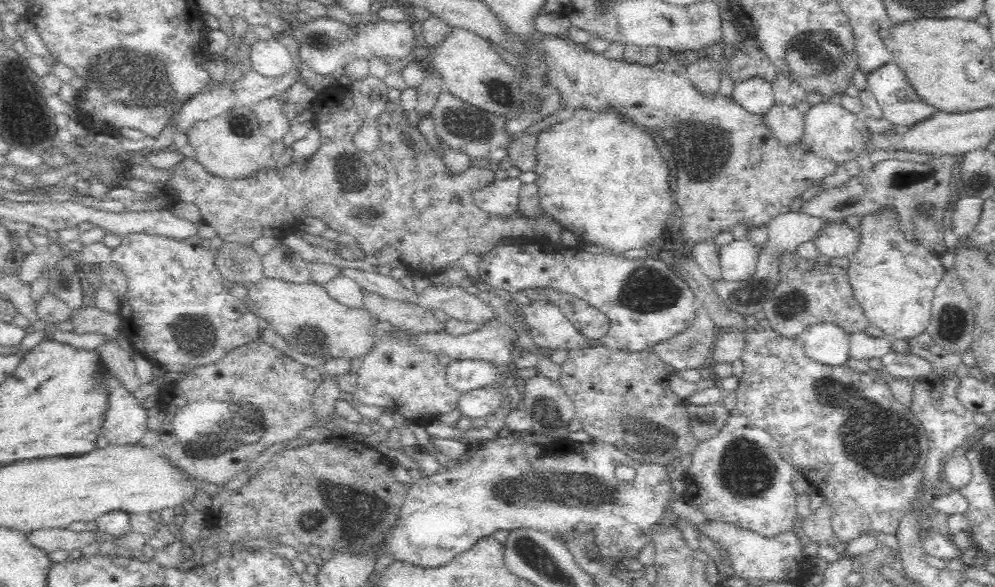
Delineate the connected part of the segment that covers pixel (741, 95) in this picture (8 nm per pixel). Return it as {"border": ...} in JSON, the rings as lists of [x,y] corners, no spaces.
{"border":[[[753,78],[735,83],[729,98],[748,114],[760,117],[767,115],[773,107],[772,90],[766,81]]]}

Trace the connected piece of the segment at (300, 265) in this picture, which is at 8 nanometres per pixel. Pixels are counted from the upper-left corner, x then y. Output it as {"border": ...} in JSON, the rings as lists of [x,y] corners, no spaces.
{"border":[[[279,243],[261,258],[264,278],[304,284],[311,282],[307,262],[294,254],[286,244]]]}

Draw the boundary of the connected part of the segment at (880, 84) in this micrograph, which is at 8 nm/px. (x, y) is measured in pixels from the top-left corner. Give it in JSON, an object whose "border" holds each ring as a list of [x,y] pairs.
{"border":[[[895,62],[885,64],[878,71],[871,72],[871,75],[867,76],[867,85],[864,89],[874,95],[880,103],[886,120],[903,130],[919,126],[920,123],[927,122],[941,111],[918,96],[915,88],[906,80],[904,73]]]}

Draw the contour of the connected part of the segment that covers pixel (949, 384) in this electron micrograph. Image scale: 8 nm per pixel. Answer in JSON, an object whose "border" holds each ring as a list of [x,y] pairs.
{"border":[[[927,332],[912,339],[908,344],[908,353],[924,358],[930,363],[930,370],[924,376],[911,380],[912,394],[909,409],[916,415],[924,427],[929,440],[928,464],[925,476],[918,486],[930,486],[931,481],[941,481],[941,467],[948,457],[958,453],[977,434],[979,429],[973,421],[973,413],[960,401],[957,395],[962,381],[975,375],[975,372],[966,367],[958,355],[942,351]]]}

